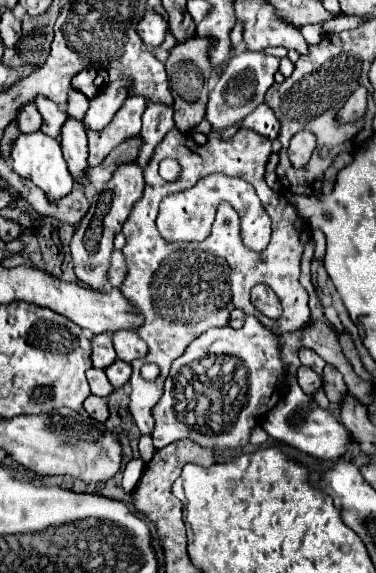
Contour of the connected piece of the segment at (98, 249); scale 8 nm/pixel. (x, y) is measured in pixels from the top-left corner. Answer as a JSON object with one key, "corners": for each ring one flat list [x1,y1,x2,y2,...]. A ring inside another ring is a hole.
{"corners":[[127,162,127,164,117,166,117,170,113,172,111,180,103,186,103,190,91,198,91,208,83,216,81,224,77,226,73,234,71,256,75,264,75,274,79,280,83,280,95,290,101,290,101,286,105,284,105,272,109,266,111,250,113,250,113,238,117,232,121,232,121,226,127,220,133,204,141,198,143,186,145,186,143,170,137,162]]}

